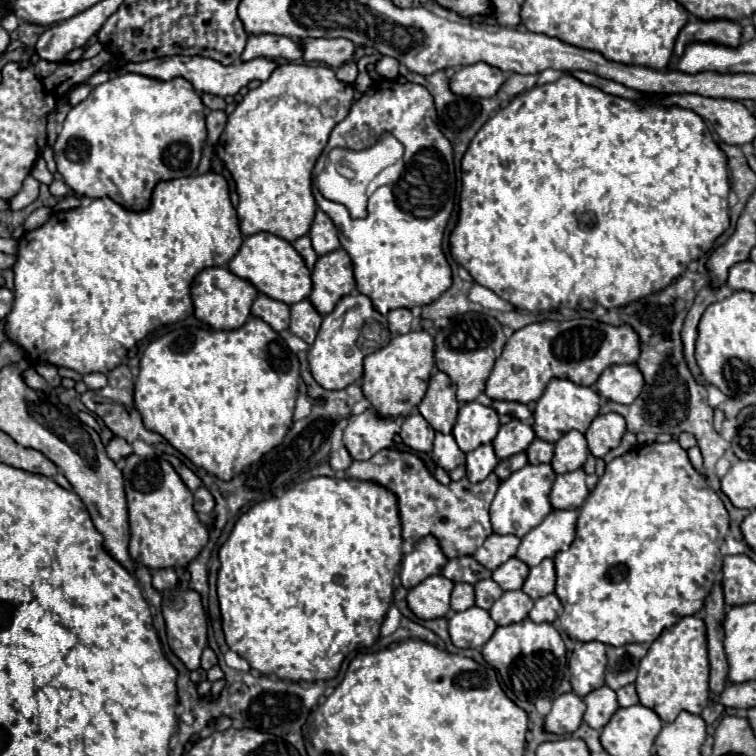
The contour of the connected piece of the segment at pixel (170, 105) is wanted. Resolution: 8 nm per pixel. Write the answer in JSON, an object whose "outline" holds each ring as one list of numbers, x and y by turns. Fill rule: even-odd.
{"outline":[[140,74,116,76,94,88,76,108,70,108,54,146,56,168,66,186,78,196,92,200,96,200,96,196,112,196,112,200,124,204,124,208,140,212,140,208,148,208,148,196,152,196,152,188,156,188,160,180,196,174,206,142,204,110,200,96,184,78,160,82]]}

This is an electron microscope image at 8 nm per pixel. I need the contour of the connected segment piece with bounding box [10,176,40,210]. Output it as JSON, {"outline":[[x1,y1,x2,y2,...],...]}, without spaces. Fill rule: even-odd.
{"outline":[[28,176,24,180,22,190,10,200,10,210,22,210,28,204,32,204,38,198,38,188,40,188,40,182,36,182,32,176]]}

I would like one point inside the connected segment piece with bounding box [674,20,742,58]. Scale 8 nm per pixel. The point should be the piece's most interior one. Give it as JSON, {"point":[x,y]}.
{"point":[724,32]}

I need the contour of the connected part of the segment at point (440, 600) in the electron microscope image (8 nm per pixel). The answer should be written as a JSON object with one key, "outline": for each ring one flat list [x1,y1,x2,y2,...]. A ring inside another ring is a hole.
{"outline":[[430,576,418,586,408,590,406,602,408,608,420,618,420,620,436,620,444,618,450,612,450,592,452,582,444,576]]}

